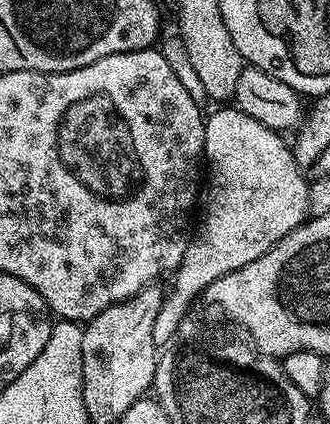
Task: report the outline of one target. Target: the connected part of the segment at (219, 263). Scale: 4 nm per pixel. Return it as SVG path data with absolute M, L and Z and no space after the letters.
M216 108L216 111L210 113L204 119L204 158L206 159L206 193L202 198L202 214L204 210L204 219L199 219L198 229L195 231L194 237L189 241L186 248L186 256L182 260L182 264L174 272L176 278L176 287L164 299L164 305L160 308L160 315L154 320L154 340L158 344L168 344L177 337L180 323L185 321L188 310L188 302L192 301L199 293L207 291L210 284L214 284L214 280L218 280L222 276L226 276L230 272L234 272L238 268L242 268L246 264L250 264L254 260L258 260L258 256L262 256L266 252L270 252L270 248L274 248L274 244L278 244L290 232L294 232L294 228L298 228L309 217L310 203L308 194L310 191L310 182L306 177L305 171L301 170L300 165L296 163L296 158L292 155L289 143L284 143L277 131L266 128L264 124L258 124L256 120L250 116L246 116L235 108Z

